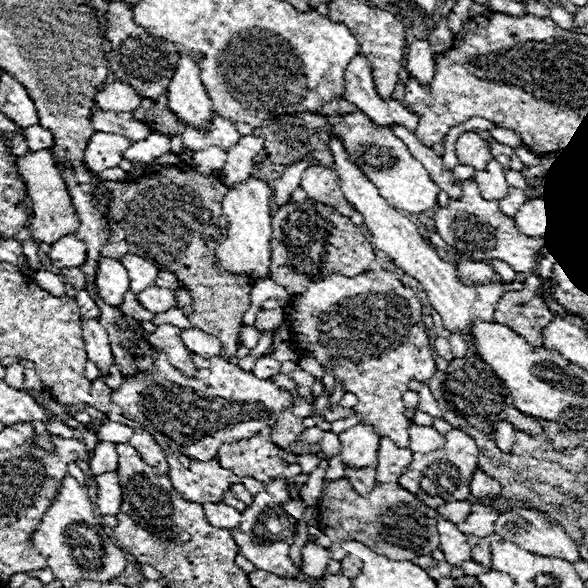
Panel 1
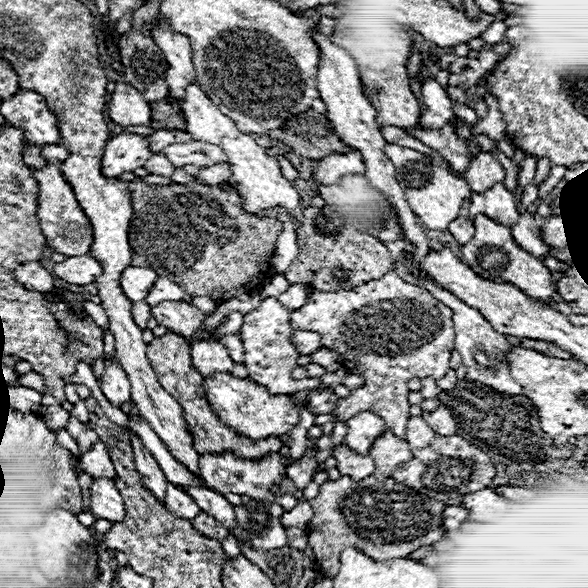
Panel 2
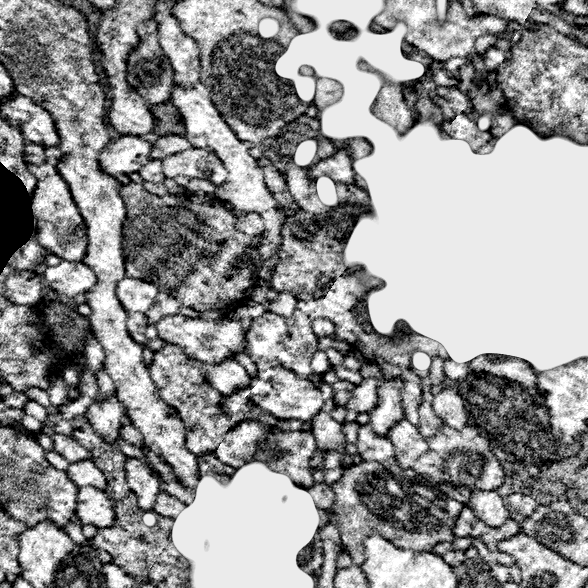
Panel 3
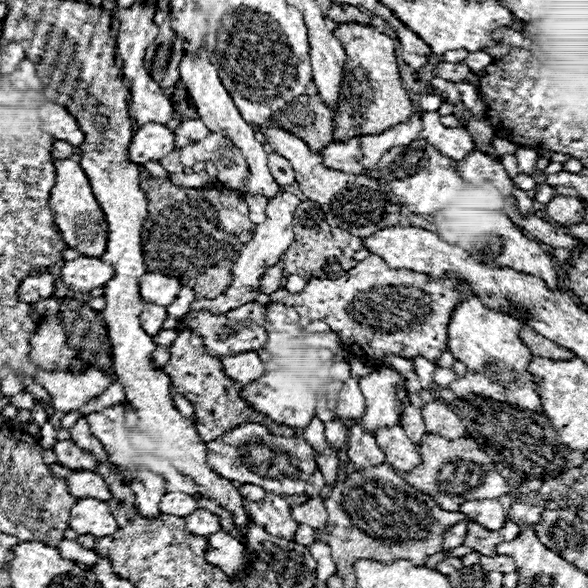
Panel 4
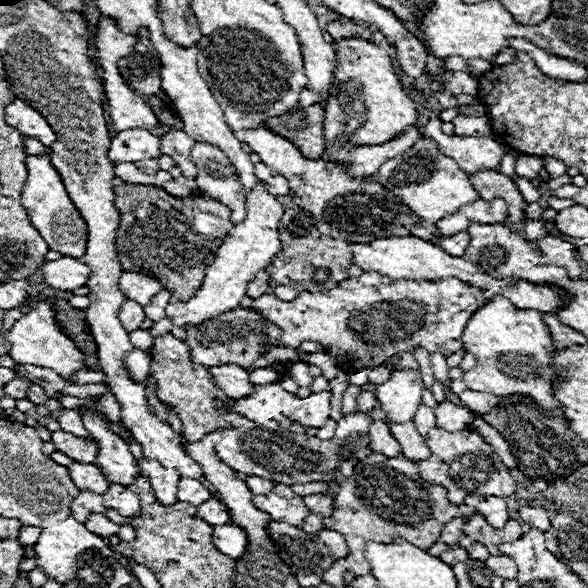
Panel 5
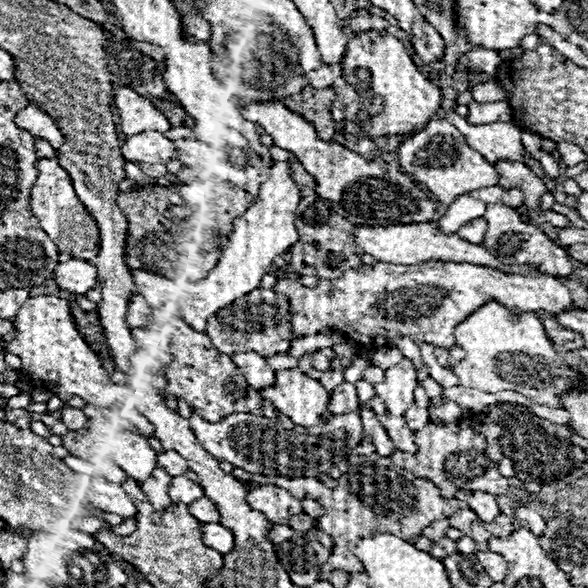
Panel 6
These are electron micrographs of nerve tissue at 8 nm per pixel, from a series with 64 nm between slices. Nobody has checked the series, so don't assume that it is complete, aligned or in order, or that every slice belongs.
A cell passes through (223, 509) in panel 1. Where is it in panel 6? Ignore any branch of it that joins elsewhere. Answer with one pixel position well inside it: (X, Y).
(206, 511)

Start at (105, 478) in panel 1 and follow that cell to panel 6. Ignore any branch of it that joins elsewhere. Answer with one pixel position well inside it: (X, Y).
(108, 497)

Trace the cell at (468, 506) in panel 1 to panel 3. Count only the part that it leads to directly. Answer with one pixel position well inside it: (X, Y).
(466, 521)

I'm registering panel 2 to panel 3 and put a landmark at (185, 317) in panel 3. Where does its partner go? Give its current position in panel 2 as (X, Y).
(184, 303)

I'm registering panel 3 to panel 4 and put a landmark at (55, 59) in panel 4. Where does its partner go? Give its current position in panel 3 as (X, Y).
(24, 57)

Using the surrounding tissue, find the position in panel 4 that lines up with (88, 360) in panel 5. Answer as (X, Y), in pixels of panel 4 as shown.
(103, 362)

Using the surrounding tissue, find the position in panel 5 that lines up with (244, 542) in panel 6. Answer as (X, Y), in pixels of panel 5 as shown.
(252, 545)

